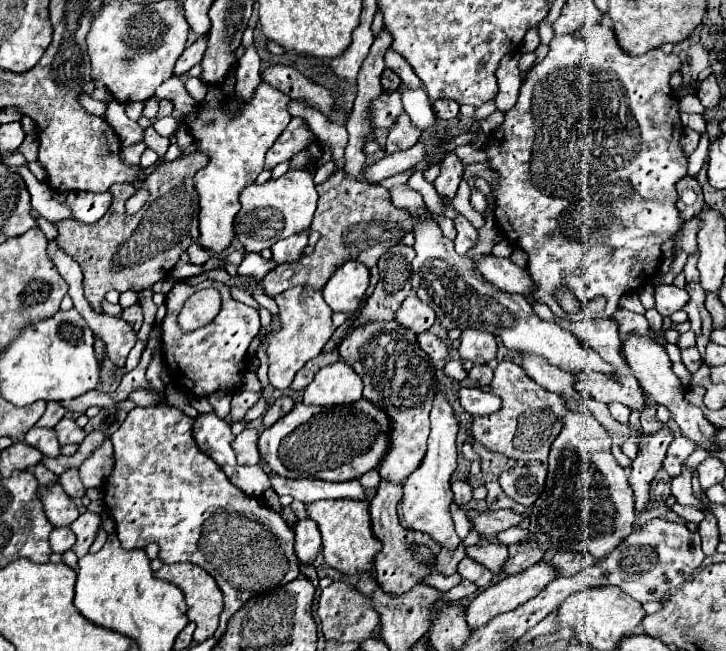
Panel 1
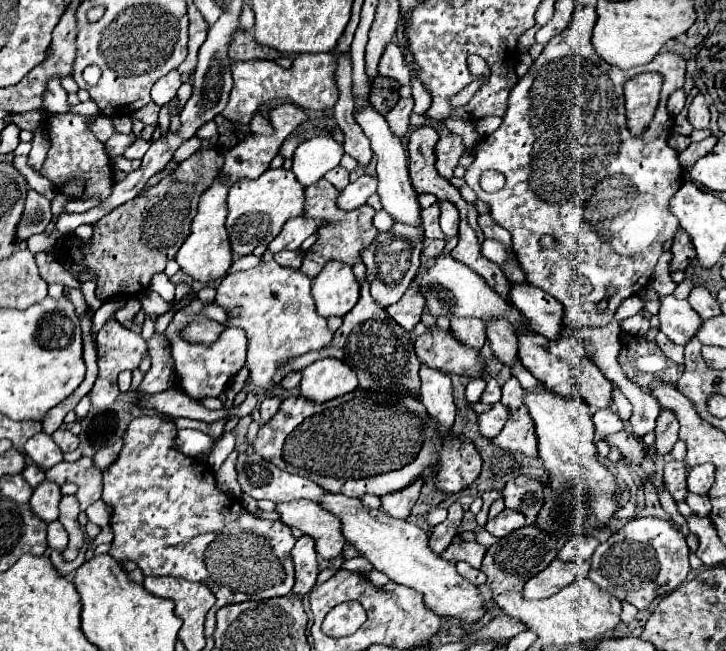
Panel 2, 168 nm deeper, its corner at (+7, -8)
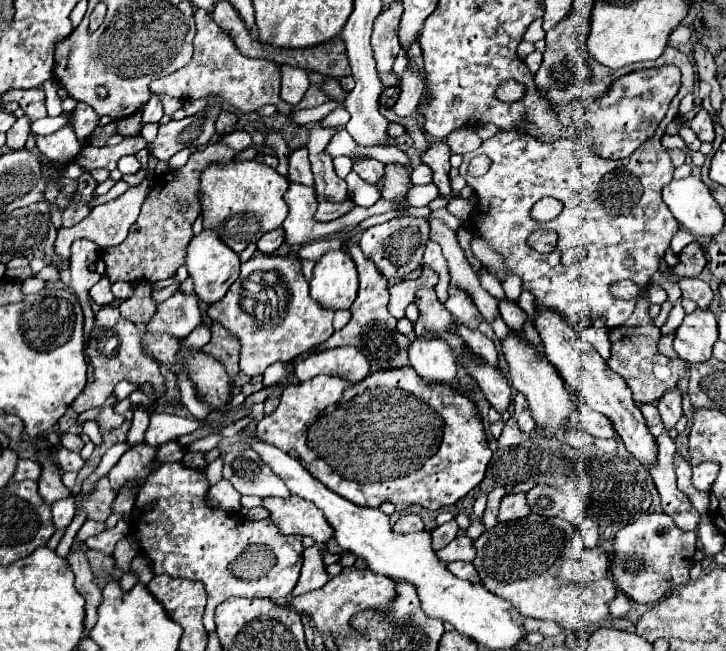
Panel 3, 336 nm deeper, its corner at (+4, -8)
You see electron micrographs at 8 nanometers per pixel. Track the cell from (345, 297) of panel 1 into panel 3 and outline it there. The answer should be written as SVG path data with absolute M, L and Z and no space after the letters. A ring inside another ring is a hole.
M327 251L315 263L311 297L329 309L349 309L357 297L357 269L345 251Z

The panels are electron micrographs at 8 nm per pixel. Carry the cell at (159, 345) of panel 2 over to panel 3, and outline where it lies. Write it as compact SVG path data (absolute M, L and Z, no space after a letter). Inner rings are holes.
M175 291L167 301L157 307L155 317L149 321L149 333L171 333L177 337L187 337L203 321L199 311L199 301L195 295Z

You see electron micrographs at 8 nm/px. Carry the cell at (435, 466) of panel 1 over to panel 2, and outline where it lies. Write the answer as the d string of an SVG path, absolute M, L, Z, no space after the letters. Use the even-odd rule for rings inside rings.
M422 365L420 381L422 381L422 389L420 389L422 403L430 413L430 417L438 423L438 433L446 435L452 429L454 417L456 417L450 377L442 371Z

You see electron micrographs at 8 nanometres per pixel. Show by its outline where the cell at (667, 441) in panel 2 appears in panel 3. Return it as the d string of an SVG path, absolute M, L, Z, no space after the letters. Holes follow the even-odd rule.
M673 387L673 389L667 389L663 393L663 397L657 401L657 407L659 407L659 413L661 413L661 419L665 423L665 429L673 429L677 419L683 415L683 409L681 409L681 389L679 387Z

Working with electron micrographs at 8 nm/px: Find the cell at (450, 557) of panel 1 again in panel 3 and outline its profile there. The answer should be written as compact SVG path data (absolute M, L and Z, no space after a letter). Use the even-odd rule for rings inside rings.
M453 519L453 521L449 521L449 523L445 523L445 525L439 525L439 527L431 533L433 549L435 549L435 551L439 551L439 549L443 549L445 545L449 545L449 543L455 539L457 529L459 529L459 527L457 527L455 519Z

